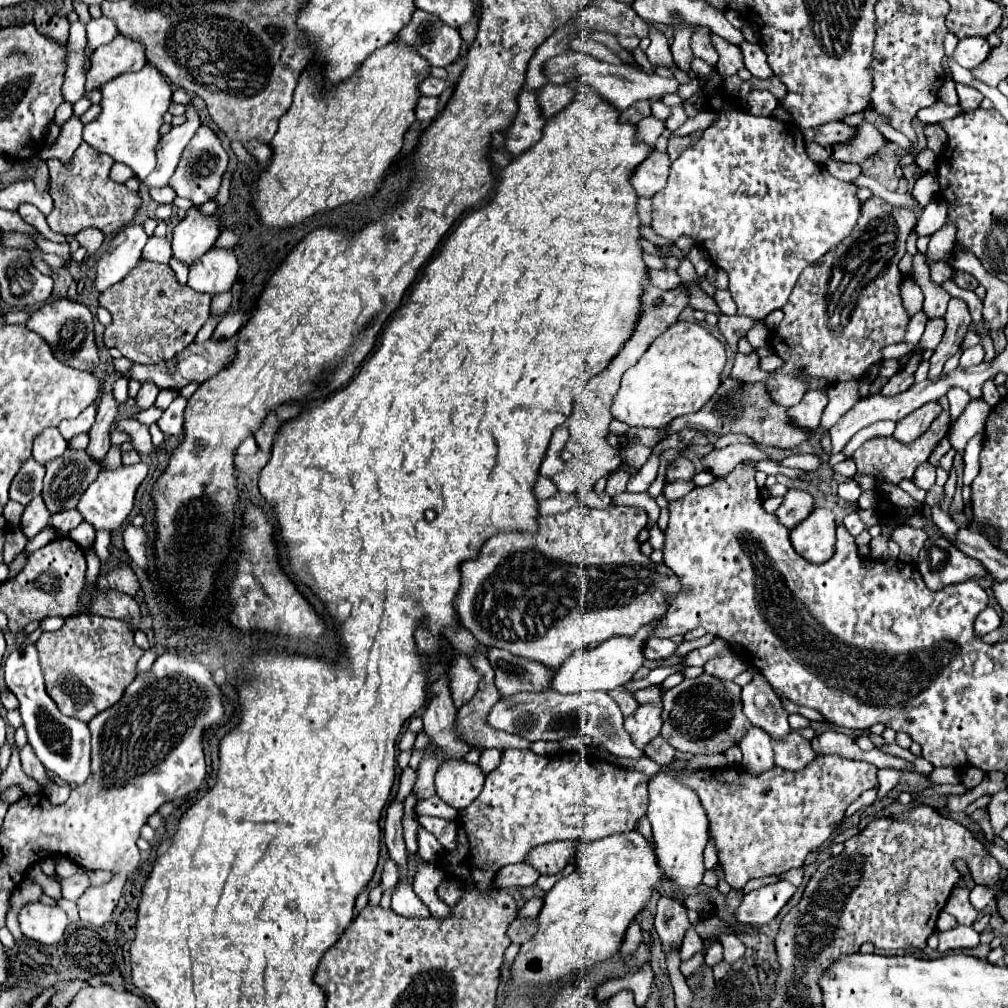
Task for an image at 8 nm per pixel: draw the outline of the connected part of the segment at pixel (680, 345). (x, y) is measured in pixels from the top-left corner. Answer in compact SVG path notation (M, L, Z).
M677 322L623 374L611 414L629 426L665 428L677 416L697 412L713 398L725 362L725 346L707 328L699 322Z

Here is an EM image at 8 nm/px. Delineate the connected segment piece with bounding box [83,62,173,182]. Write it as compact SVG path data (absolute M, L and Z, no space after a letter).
M147 62L139 72L125 72L113 78L101 88L101 92L103 112L97 120L85 124L83 140L95 150L109 154L115 162L127 164L143 182L155 168L155 146L159 142L159 128L173 96L171 84L157 70L157 66Z

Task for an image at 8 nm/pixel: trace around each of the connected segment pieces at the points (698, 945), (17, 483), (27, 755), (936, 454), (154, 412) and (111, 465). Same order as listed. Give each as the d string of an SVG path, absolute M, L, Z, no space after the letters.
M689 928L685 932L683 944L681 944L681 960L689 960L695 952L699 952L703 948L703 940L699 938L699 934L695 932L695 928Z
M27 458L11 482L9 498L19 504L29 504L37 494L41 494L41 484L45 476L45 466L35 458Z
M25 744L21 748L21 764L23 764L23 772L31 778L35 778L43 788L47 788L51 784L51 778L47 776L45 768L41 766L41 762L37 760L37 756L33 754L33 748L29 744Z
M945 436L939 444L936 446L931 456L929 457L929 462L933 464L936 468L939 466L939 459L944 456L952 448L947 436Z
M151 406L151 408L149 408L149 410L145 410L145 412L137 412L137 414L135 414L135 420L139 420L139 422L143 422L143 424L151 426L151 424L155 424L155 422L161 418L161 414L163 414L163 410L161 410L161 408Z
M113 446L109 452L107 452L107 458L103 460L103 468L105 470L115 470L121 466L121 452L119 452L119 446Z

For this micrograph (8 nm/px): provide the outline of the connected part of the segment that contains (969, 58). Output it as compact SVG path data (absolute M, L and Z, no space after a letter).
M967 36L967 38L961 38L957 48L955 48L955 62L967 70L979 66L987 56L989 56L989 42L985 38L975 38L975 36Z

